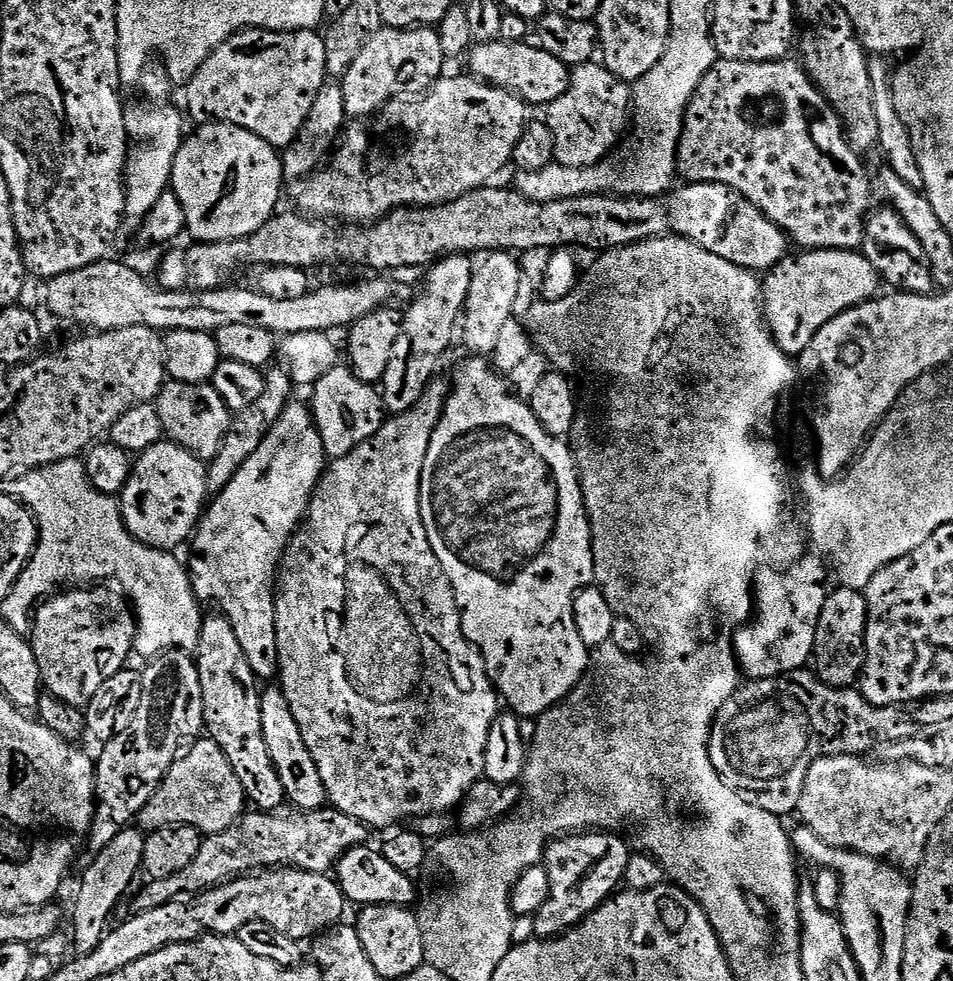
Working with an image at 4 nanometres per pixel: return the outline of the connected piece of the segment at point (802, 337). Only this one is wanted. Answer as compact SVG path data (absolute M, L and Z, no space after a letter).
M850 248L804 250L799 253L801 256L789 255L781 260L763 277L764 323L785 354L798 358L826 322L855 304L866 303L881 291L882 277L871 255L862 253Z

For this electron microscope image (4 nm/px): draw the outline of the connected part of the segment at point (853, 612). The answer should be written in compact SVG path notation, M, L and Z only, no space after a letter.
M847 586L829 595L816 627L815 675L828 687L855 689L864 670L864 631L868 628L868 601L863 591Z

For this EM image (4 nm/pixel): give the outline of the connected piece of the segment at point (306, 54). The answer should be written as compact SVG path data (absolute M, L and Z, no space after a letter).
M272 26L245 28L223 40L214 54L207 57L206 62L202 62L202 68L192 76L191 82L186 86L186 112L191 119L193 116L200 120L196 122L209 120L237 124L240 128L258 134L270 147L283 150L298 138L310 114L310 106L314 106L314 100L327 76L326 42L320 32L318 34L308 26L284 26L279 30Z

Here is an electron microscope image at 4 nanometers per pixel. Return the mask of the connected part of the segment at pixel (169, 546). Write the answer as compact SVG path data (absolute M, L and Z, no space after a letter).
M171 442L152 444L138 458L122 493L124 524L139 544L159 552L179 553L179 548L189 543L186 534L190 534L190 528L196 528L194 522L202 522L205 515L202 498L210 498L209 465L181 444Z

